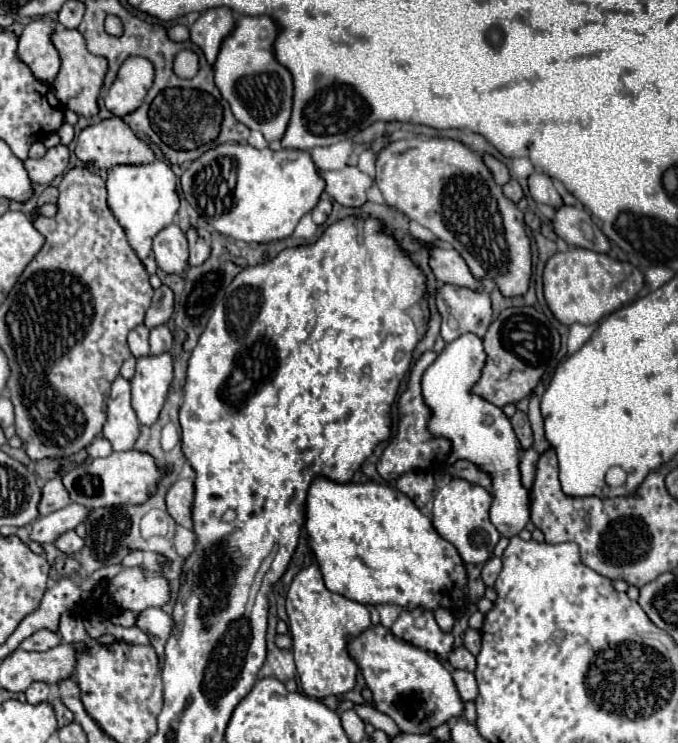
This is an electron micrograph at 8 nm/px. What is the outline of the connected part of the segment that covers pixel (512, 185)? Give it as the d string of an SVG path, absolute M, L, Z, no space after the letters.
M511 179L507 185L503 185L503 193L505 193L513 203L519 203L519 201L523 199L523 189L521 189L521 185L519 185L515 179Z

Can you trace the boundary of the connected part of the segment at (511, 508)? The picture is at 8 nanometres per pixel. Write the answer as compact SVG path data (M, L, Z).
M465 333L459 339L451 341L443 353L435 359L435 363L423 375L423 397L427 407L431 409L429 429L435 437L445 437L453 443L448 457L449 463L459 459L467 459L479 465L493 477L493 507L491 507L491 523L505 537L517 535L529 521L529 491L521 485L519 479L519 441L515 431L505 417L505 413L491 405L489 401L471 393L471 387L479 381L481 369L485 365L483 341Z

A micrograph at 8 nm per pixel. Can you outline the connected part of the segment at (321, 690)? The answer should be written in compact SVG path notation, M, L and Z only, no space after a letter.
M317 565L299 571L287 591L289 631L293 639L293 655L297 675L305 695L325 699L329 695L343 695L353 691L357 683L357 663L347 651L349 635L357 637L371 627L371 615L363 603L355 603L343 595L329 591Z

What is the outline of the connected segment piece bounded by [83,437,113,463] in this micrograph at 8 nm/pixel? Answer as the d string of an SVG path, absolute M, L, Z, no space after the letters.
M95 437L93 443L87 445L87 457L85 457L83 463L91 463L91 459L95 459L95 457L107 457L109 453L113 453L111 443L107 439L97 439Z

